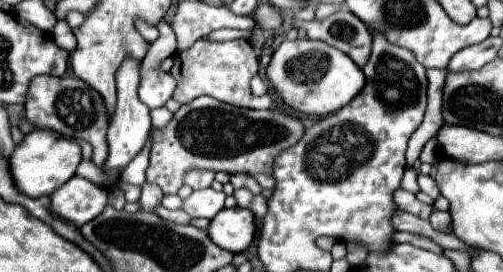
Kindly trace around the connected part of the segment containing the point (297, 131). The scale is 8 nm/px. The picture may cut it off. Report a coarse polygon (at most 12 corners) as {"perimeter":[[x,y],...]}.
{"perimeter":[[207,95],[153,129],[147,181],[193,169],[271,175],[303,137],[285,111]]}

